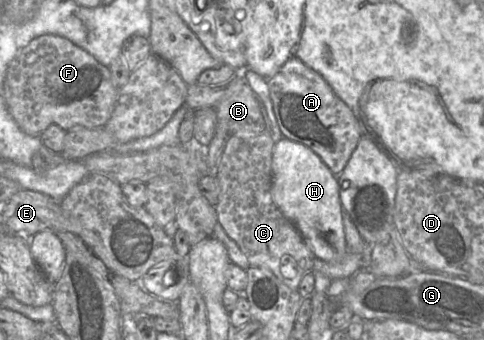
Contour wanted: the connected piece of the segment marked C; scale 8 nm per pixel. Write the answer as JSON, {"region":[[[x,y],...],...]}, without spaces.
{"region":[[[266,133],[230,135],[216,170],[220,194],[215,209],[218,223],[238,245],[250,266],[267,268],[283,284],[297,290],[302,277],[313,271],[316,257],[272,200],[274,145],[271,135]]]}

